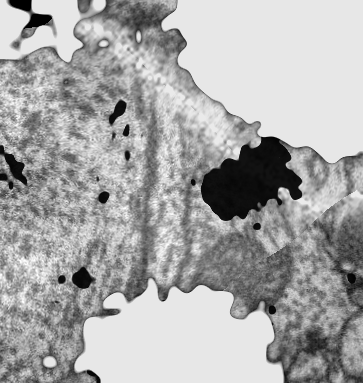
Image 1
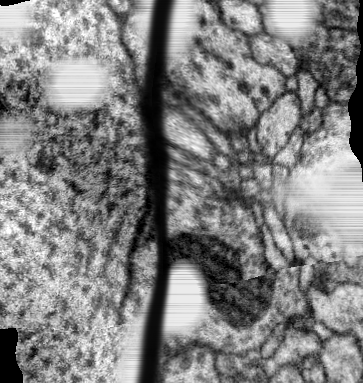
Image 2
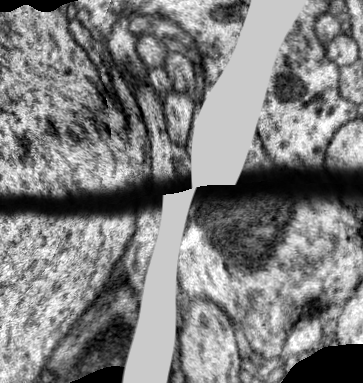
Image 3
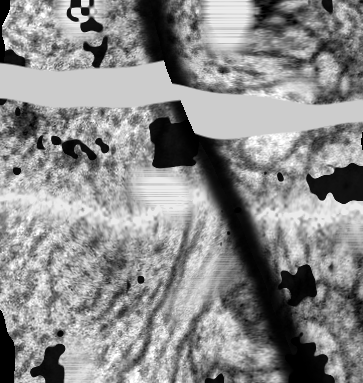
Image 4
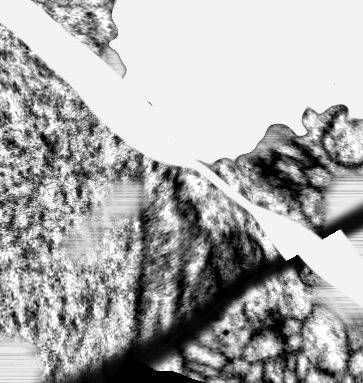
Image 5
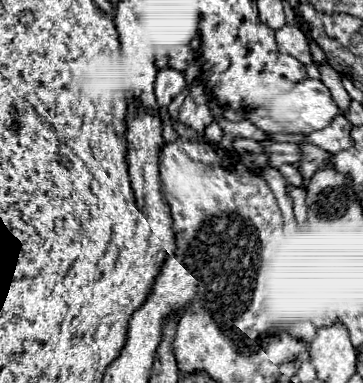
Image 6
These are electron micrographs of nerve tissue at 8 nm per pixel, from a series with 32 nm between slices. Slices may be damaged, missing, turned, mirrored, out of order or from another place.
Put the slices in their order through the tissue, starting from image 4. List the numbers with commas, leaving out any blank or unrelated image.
4, 2, 6, 5, 3, 1

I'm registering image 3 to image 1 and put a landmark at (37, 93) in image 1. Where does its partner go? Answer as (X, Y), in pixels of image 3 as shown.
(22, 112)

